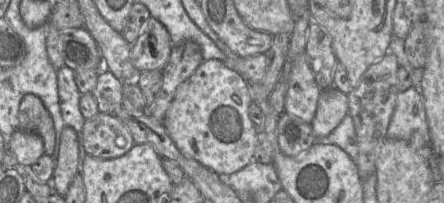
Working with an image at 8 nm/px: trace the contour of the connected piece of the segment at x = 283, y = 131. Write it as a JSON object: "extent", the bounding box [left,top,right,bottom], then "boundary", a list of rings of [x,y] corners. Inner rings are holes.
{"extent":[277,112,316,157],"boundary":[[[287,112],[280,114],[277,132],[280,149],[289,157],[301,156],[316,141],[312,124]]]}

